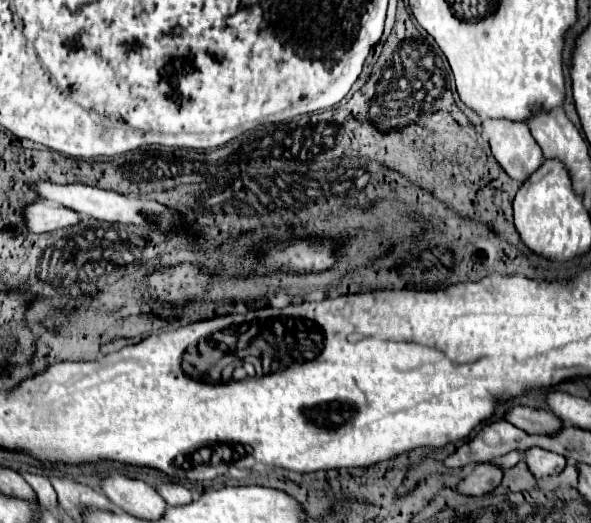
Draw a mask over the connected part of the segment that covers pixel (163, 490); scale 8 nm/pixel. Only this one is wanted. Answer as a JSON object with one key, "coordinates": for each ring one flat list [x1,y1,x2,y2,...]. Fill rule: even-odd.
{"coordinates":[[162,483,156,487,156,491,168,505,186,505,192,501,190,491,178,483]]}

